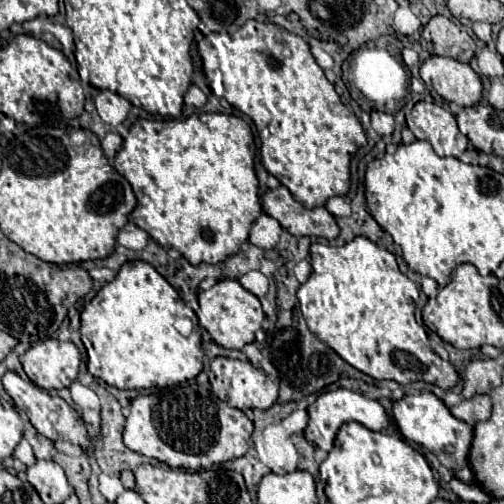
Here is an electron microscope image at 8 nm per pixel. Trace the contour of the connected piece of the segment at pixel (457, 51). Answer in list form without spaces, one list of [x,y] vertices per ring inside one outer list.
[[[432,17],[420,33],[420,45],[430,55],[452,57],[462,63],[470,63],[474,57],[474,39],[448,17]]]

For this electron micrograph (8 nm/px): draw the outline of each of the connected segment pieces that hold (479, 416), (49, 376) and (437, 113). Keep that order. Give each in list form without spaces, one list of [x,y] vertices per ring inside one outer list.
[[[474,395],[470,399],[462,399],[460,405],[452,407],[452,415],[474,425],[476,421],[484,421],[490,417],[490,409],[492,409],[492,403],[490,403],[490,395]]]
[[[48,339],[38,345],[32,345],[22,355],[22,367],[32,383],[42,389],[64,389],[78,375],[80,351],[74,343]]]
[[[416,103],[412,121],[406,121],[416,139],[426,140],[440,157],[460,157],[468,147],[468,137],[460,133],[454,115],[434,103]]]

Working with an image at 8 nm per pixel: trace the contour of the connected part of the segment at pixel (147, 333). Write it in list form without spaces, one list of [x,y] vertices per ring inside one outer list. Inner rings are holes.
[[[146,261],[124,263],[116,277],[110,283],[106,283],[80,313],[82,321],[80,333],[88,355],[88,371],[95,378],[104,379],[108,385],[114,385],[118,389],[148,389],[150,385],[168,387],[196,377],[202,371],[204,363],[200,329],[196,327],[190,337],[182,337],[174,329],[174,321],[178,315],[196,321],[194,311],[184,305],[176,289],[150,263]]]

